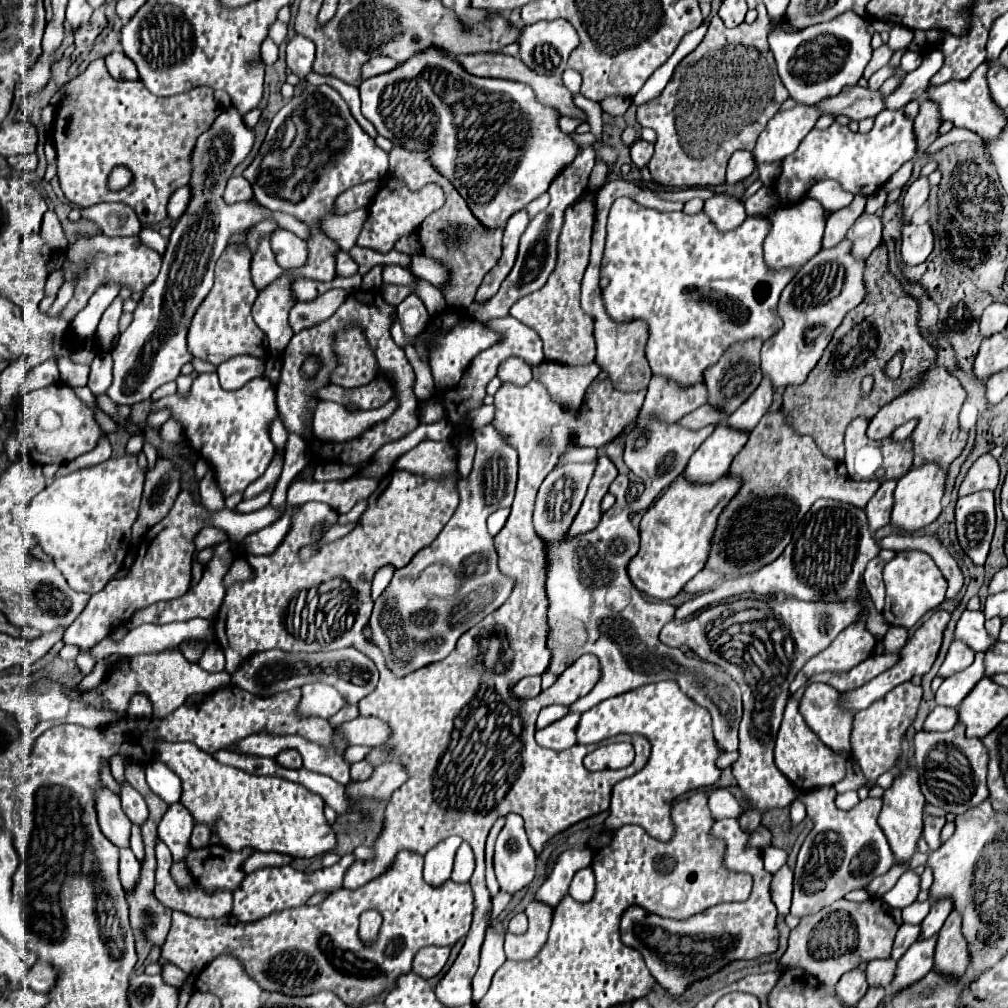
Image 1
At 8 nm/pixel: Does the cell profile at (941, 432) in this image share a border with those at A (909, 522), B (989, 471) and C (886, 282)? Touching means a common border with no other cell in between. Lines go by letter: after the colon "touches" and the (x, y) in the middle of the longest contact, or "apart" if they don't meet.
A: touches (930, 462)
B: apart
C: touches (902, 392)

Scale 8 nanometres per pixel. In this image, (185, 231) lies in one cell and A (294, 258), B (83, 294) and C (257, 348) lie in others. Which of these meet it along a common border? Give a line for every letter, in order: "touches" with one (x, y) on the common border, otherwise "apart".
A: touches (293, 232)
B: touches (157, 273)
C: touches (201, 303)

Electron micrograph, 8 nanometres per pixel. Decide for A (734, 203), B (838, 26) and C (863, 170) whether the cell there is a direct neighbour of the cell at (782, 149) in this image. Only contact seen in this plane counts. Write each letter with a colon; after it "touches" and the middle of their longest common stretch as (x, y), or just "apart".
A: apart
B: touches (806, 104)
C: touches (799, 144)

